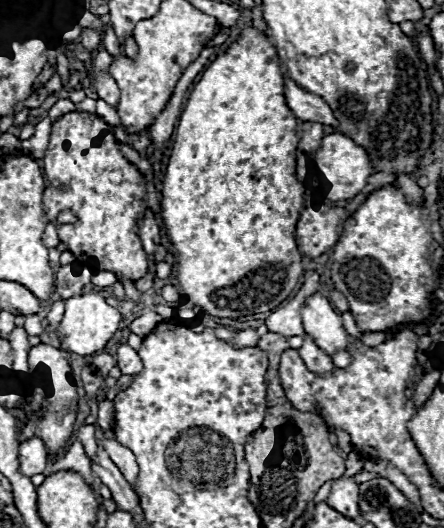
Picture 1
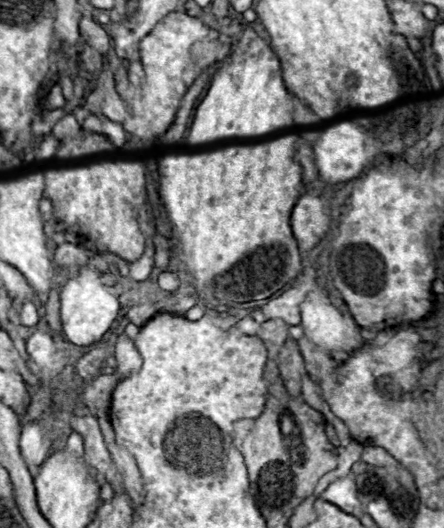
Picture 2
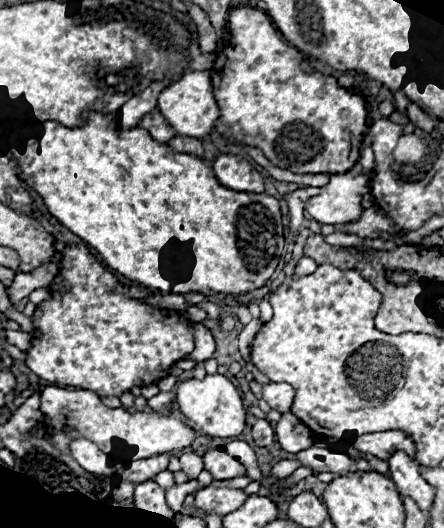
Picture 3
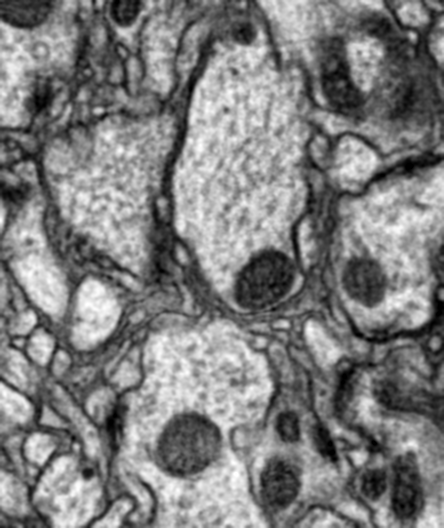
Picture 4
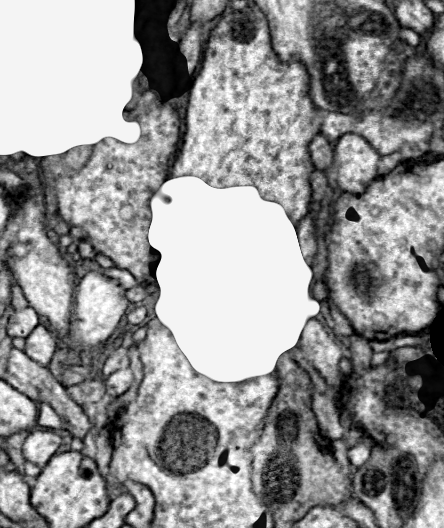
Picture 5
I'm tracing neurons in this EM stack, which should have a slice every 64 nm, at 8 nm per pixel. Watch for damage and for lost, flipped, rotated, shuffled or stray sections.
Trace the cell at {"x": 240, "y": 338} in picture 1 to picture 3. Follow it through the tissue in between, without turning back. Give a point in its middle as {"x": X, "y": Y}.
{"x": 306, "y": 265}

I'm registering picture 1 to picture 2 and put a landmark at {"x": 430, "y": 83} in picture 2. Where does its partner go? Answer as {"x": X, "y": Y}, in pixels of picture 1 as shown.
{"x": 426, "y": 68}

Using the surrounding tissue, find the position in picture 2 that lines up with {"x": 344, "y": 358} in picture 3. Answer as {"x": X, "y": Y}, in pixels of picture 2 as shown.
{"x": 189, "y": 406}

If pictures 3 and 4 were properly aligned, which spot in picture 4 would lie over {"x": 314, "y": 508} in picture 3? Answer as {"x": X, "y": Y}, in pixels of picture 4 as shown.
{"x": 43, "y": 454}

